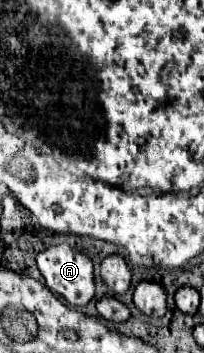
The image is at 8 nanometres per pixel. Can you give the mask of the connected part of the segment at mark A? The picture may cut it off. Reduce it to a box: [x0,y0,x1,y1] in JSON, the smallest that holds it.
[36,243,94,307]

